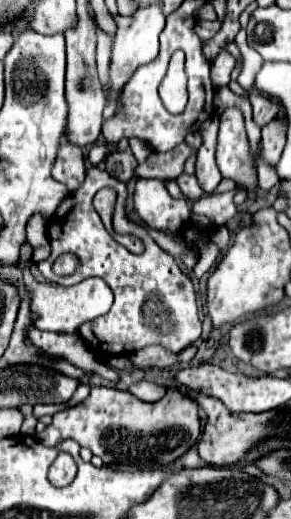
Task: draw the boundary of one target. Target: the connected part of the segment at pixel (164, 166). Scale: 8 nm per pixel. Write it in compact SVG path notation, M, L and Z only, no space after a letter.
M181 142L177 150L153 152L143 164L137 166L135 176L137 178L159 178L167 182L171 178L177 178L183 172L183 164L191 154L195 154L195 150L187 146L185 142Z

